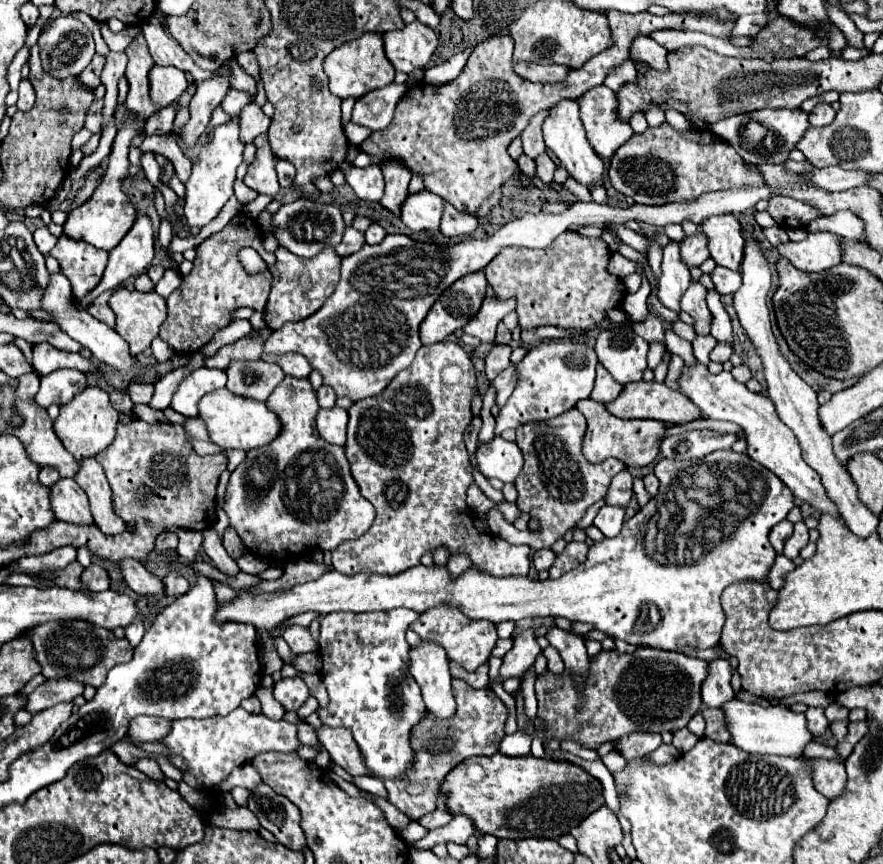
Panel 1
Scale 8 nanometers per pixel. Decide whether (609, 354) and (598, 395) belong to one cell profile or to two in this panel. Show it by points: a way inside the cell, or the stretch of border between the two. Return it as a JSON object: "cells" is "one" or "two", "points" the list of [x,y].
{"cells":"two","points":[[599,364],[602,364],[606,371],[615,380],[618,380],[618,383],[624,385]]}

